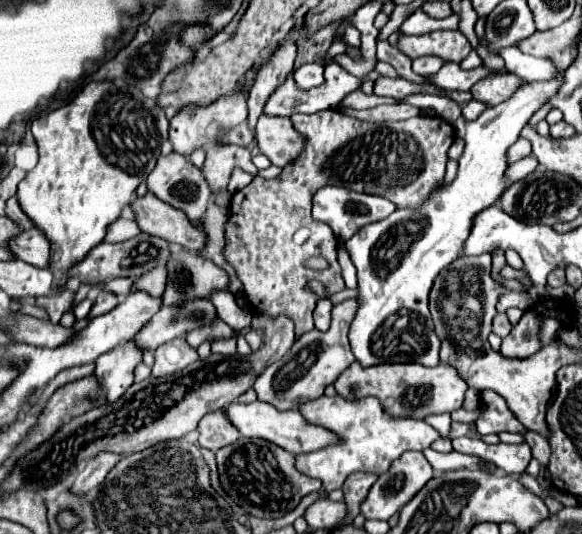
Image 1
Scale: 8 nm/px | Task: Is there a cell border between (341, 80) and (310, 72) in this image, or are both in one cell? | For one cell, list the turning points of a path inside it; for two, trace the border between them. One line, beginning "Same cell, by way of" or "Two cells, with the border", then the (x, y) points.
Two cells, with the border (294, 70), (293, 79), (295, 85), (300, 90), (308, 91), (324, 83), (324, 66)

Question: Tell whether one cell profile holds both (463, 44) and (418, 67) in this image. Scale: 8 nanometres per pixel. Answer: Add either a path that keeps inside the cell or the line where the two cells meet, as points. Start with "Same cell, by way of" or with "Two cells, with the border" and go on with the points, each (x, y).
Two cells, with the border (412, 60), (416, 59), (417, 57), (432, 55), (441, 57), (441, 59), (446, 60), (446, 62)

